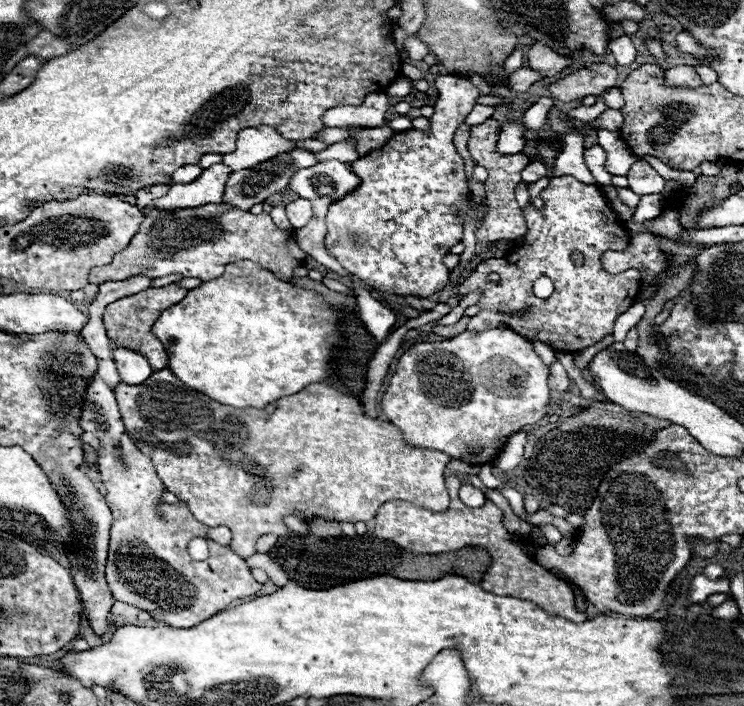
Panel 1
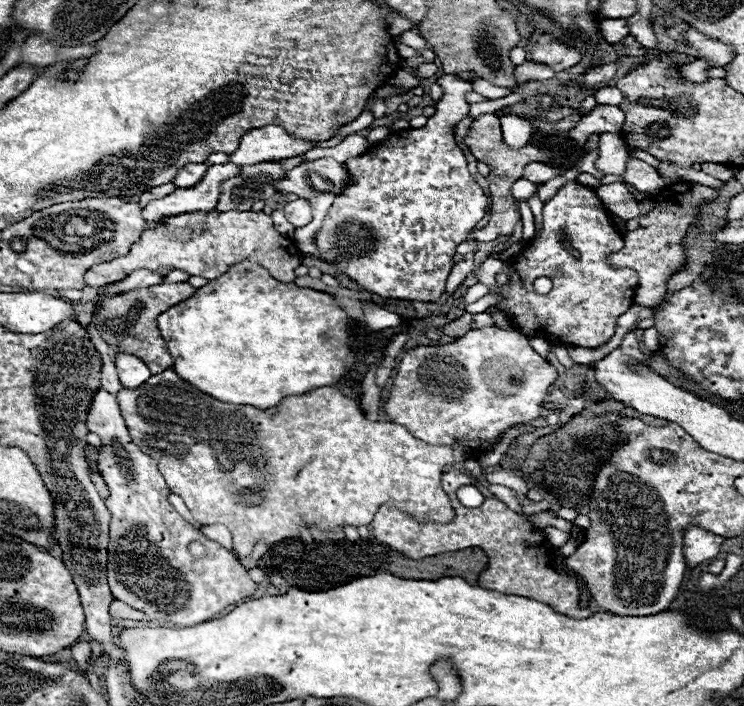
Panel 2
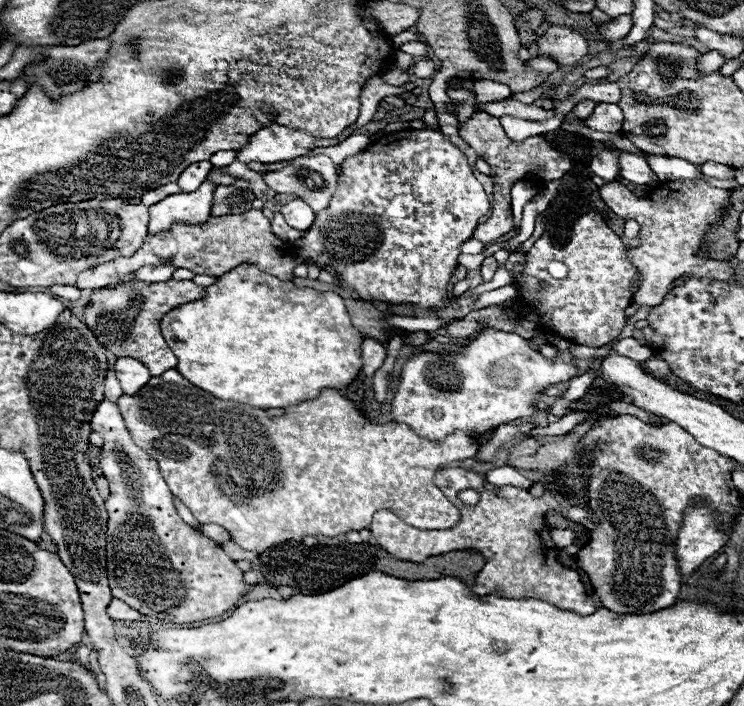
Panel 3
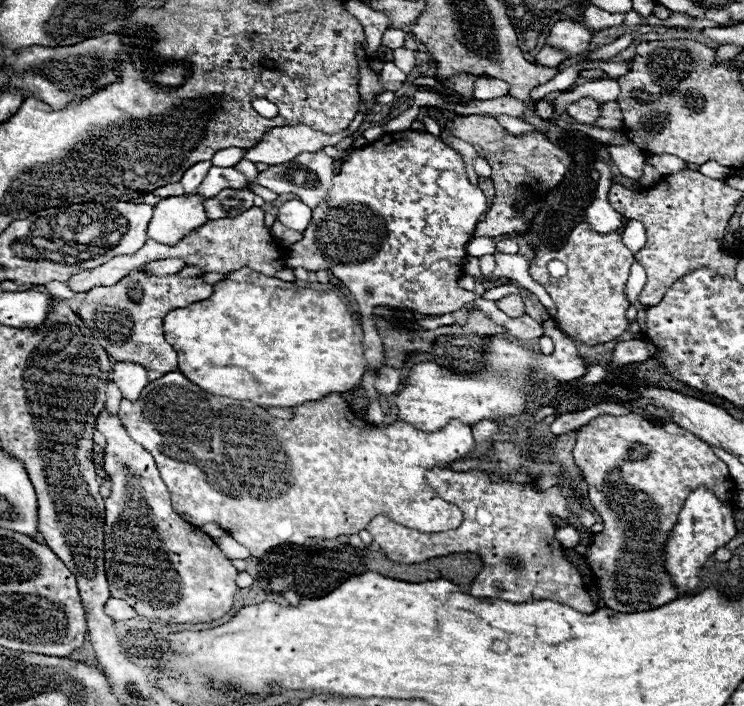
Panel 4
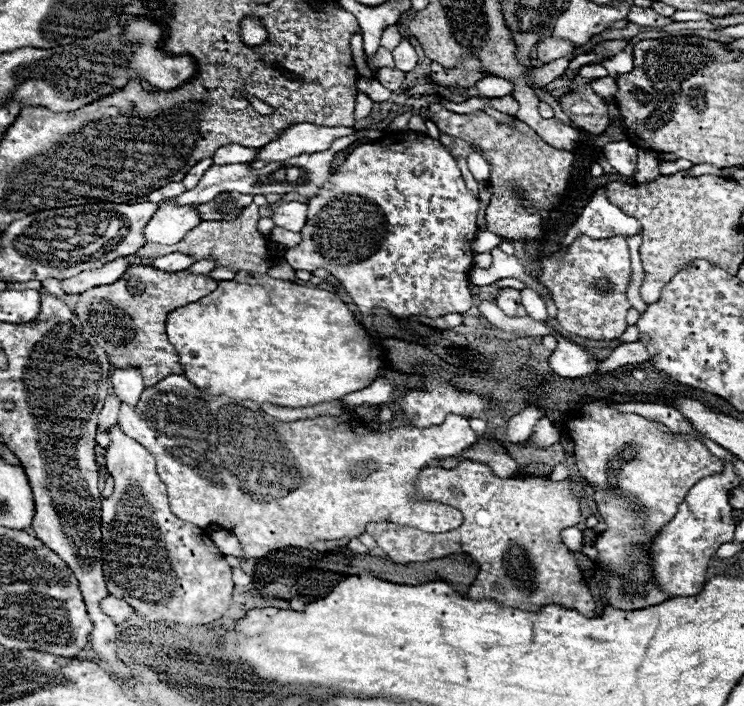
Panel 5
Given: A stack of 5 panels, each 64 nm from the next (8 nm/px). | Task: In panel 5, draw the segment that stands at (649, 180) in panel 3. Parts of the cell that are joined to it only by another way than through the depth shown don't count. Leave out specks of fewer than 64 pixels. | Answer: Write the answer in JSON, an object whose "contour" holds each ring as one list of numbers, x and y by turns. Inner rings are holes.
{"contour":[[628,140,610,142,602,150,606,160,612,164,612,168,616,168,622,176,632,176,636,168,636,152,638,152,638,148,632,142]]}

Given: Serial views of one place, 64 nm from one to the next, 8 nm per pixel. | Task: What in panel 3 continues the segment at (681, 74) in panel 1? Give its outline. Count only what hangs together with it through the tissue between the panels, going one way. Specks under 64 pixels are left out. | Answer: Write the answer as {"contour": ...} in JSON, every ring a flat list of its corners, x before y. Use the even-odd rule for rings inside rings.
{"contour":[[718,50,706,52,698,62,698,74,710,74,714,70,720,70,722,64,726,64,726,58]]}

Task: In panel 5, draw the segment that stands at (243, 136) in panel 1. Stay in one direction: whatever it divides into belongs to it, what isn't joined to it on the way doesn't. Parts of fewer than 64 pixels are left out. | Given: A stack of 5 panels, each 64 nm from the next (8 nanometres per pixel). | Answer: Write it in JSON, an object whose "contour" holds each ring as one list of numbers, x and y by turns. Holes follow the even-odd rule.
{"contour":[[296,124,284,134,280,134,278,140,268,142,260,152,258,160,272,162,272,160,288,160,300,154,316,154,324,152,330,148,330,144,338,138,352,136,356,130,354,128,324,128,324,126,314,126,314,124]]}

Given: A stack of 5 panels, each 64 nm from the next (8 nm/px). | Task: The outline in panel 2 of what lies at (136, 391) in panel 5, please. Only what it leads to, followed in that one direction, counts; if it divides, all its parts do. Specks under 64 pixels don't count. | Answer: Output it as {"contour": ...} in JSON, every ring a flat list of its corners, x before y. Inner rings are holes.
{"contour":[[128,354,116,356,116,370,124,388,138,388,152,376,148,366,140,358,128,356]]}

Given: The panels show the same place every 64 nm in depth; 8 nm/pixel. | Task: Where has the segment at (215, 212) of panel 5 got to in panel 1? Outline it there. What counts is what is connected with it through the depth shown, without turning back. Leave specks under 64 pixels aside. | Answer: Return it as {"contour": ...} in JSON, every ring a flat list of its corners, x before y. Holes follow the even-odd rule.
{"contour":[[296,148,296,152,288,152,288,156,278,156,276,160,268,160,264,164,256,164,256,168,246,168,242,172,232,172,232,176,228,178,226,188,224,188,222,204,228,204,228,206,240,208,240,210,250,210,254,204,260,204,268,196,284,190,288,186,288,182,290,182,292,172,296,172,296,168,308,168,308,166,312,166,316,162,318,160,314,158,312,152]]}

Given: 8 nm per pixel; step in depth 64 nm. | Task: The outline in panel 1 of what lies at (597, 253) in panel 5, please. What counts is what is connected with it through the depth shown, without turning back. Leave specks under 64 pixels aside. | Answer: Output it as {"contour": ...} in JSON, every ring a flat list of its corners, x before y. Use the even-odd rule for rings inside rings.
{"contour":[[560,176,552,178,550,186,542,190,542,200,544,208,536,210,532,204,524,208,524,218,528,224,528,232,524,234,524,242,514,248,506,258,490,258,478,264,474,274,470,274,462,284,458,284,456,294,462,298,470,290,480,288,482,298,478,306,482,306,482,312,470,318,468,330,488,330,488,328,498,328,506,326,518,334,522,334,528,340,540,340,548,344,552,350,558,352,580,352,588,346,594,346,608,334,612,334,614,320,626,312,636,300,640,292,640,274,630,268,622,274,610,274,602,268,600,256,606,250,624,250,628,246,628,228,626,222,622,222,612,208,608,208,608,202,604,202,602,190,596,184,582,184,574,176],[572,252,580,252,584,256,582,264,576,266,572,260],[488,274,500,274,500,282,492,284,488,282],[540,276,548,276,554,282,554,292,550,298,536,298,532,292,532,282]]}

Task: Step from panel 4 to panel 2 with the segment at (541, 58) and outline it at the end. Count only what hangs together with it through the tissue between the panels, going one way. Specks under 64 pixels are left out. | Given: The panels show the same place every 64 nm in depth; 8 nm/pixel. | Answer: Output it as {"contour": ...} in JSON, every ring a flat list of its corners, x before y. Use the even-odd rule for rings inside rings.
{"contour":[[532,60,516,66,516,80,520,84,524,82,534,82,534,80,546,80,546,78,552,78,554,76,554,70,546,64,536,64]]}

